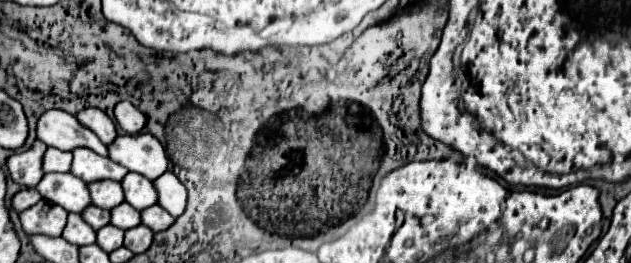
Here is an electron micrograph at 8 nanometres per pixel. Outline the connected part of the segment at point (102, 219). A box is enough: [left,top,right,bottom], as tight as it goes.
[82,205,110,231]

